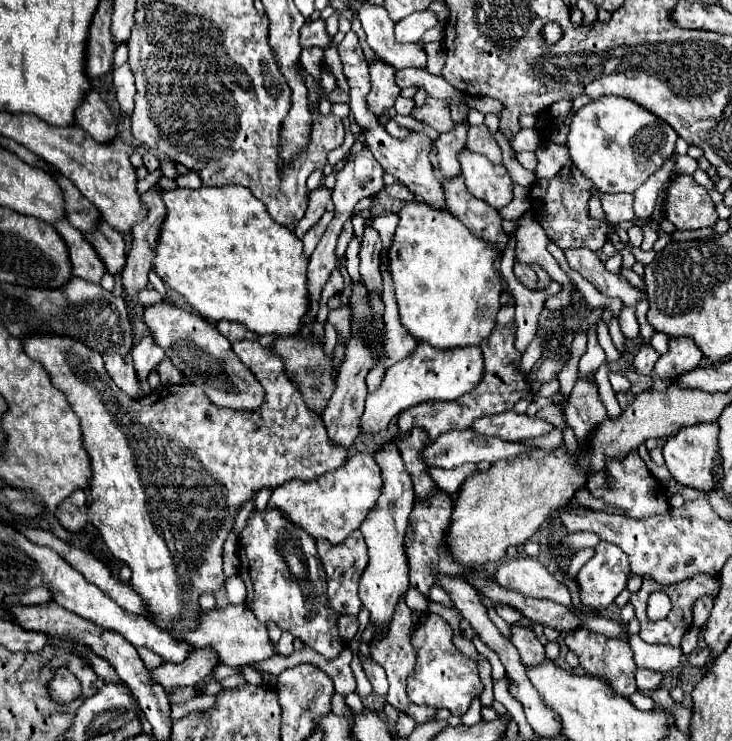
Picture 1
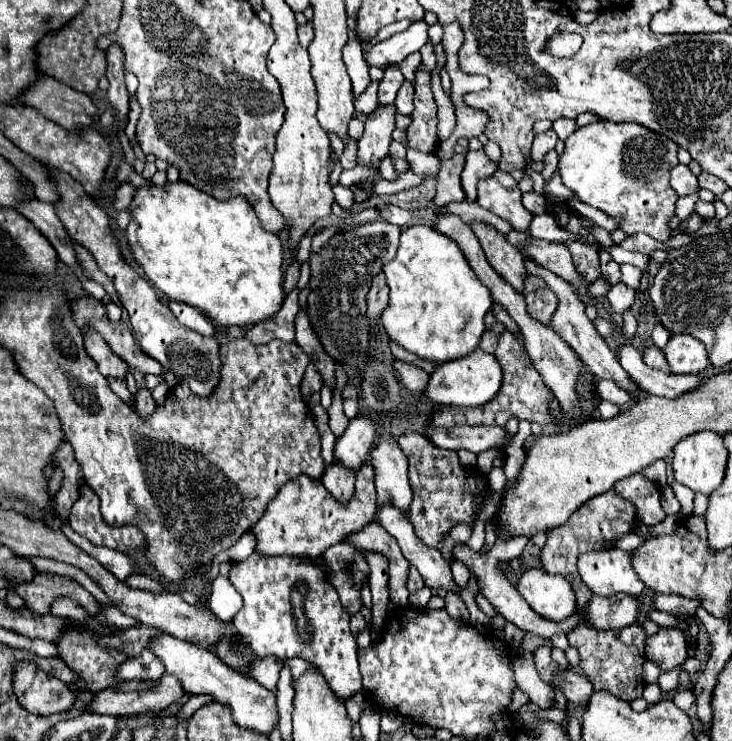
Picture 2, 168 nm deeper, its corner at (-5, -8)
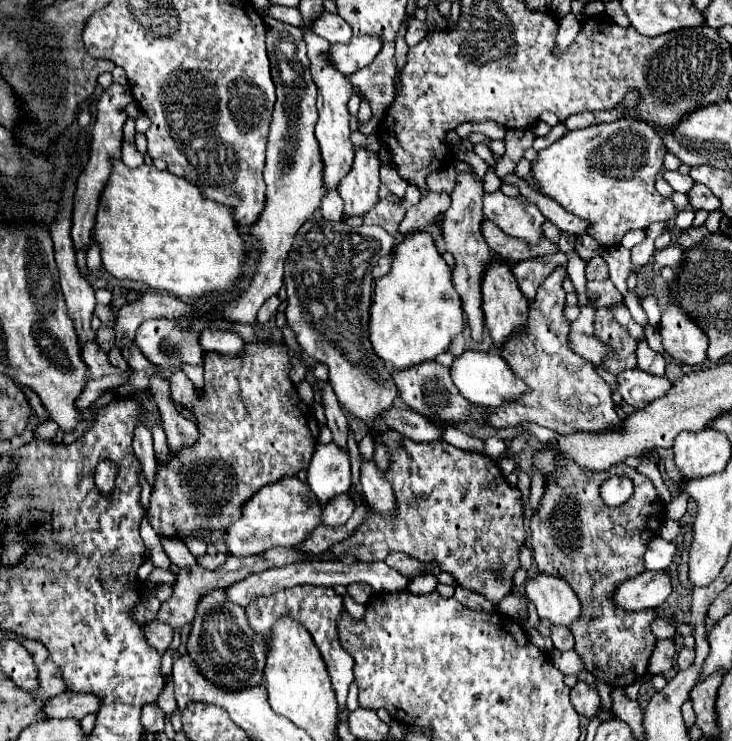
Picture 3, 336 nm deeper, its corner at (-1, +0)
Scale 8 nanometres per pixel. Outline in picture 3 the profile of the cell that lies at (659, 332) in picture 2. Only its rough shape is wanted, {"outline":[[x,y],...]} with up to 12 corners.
{"outline":[[656,298],[642,300],[650,326],[658,328],[662,310]]}

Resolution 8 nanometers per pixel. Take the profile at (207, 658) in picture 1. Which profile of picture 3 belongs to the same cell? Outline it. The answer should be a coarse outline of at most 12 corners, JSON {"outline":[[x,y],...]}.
{"outline":[[66,690],[44,706],[48,718],[96,714],[100,698]]}

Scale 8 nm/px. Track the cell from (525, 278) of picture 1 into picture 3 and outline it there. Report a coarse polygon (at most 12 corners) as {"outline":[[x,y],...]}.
{"outline":[[564,252],[522,260],[514,276],[522,294],[534,300],[538,286],[566,266]]}

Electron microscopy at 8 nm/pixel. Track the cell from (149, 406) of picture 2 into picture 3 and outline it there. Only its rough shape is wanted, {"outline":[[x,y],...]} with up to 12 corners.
{"outline":[[144,422],[134,428],[132,448],[152,486],[156,458]]}

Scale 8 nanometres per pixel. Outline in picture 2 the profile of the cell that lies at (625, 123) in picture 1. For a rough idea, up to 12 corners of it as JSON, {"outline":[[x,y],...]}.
{"outline":[[640,124],[570,134],[558,174],[626,236],[666,242],[678,146]]}

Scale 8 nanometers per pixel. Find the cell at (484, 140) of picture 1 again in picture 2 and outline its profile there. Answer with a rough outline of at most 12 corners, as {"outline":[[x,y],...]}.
{"outline":[[484,150],[466,154],[462,190],[466,202],[476,202],[476,184],[498,166]]}

